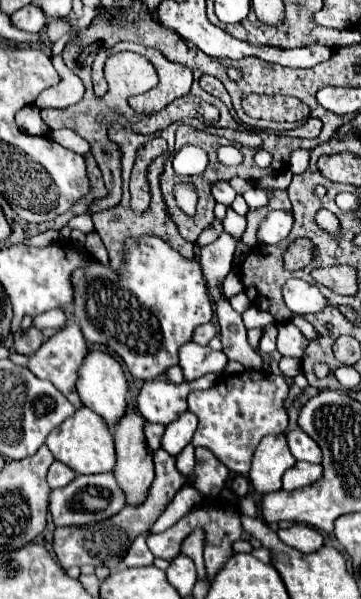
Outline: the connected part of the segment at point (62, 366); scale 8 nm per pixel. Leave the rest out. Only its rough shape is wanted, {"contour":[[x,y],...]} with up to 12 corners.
{"contour":[[71,312],[65,326],[29,356],[75,408],[75,382],[89,346]]}

